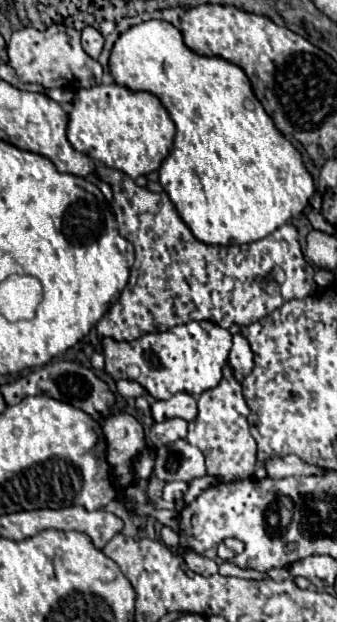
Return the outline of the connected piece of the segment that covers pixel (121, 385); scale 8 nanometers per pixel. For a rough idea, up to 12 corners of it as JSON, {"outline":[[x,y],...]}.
{"outline":[[118,380],[118,394],[130,398],[144,388],[132,380]]}

